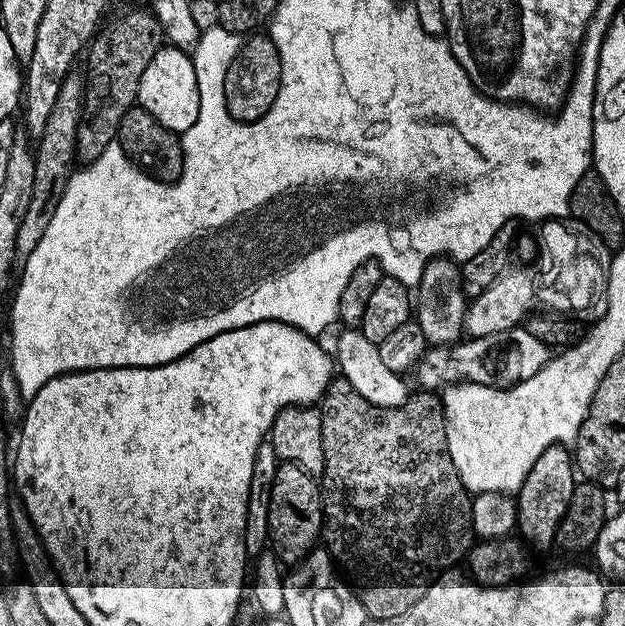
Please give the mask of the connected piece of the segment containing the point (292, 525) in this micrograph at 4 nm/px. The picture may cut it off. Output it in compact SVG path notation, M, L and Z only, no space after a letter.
M293 463L278 464L268 501L269 547L279 563L296 566L318 544L324 530L318 480Z

